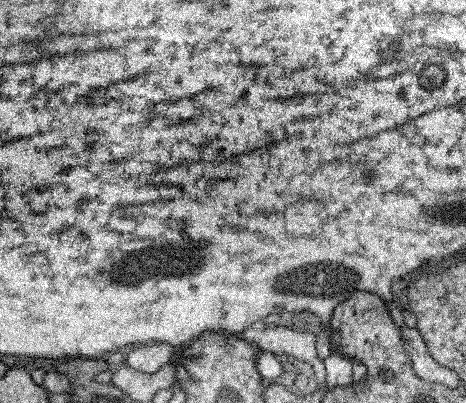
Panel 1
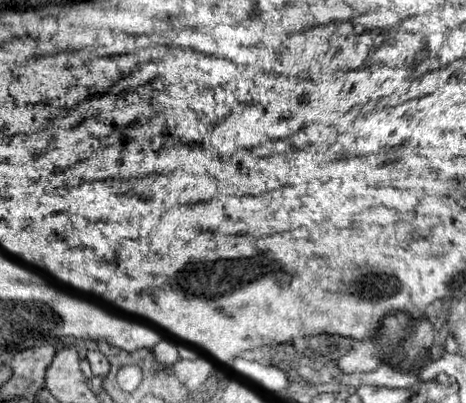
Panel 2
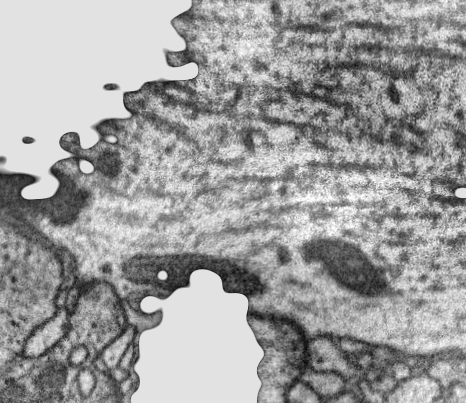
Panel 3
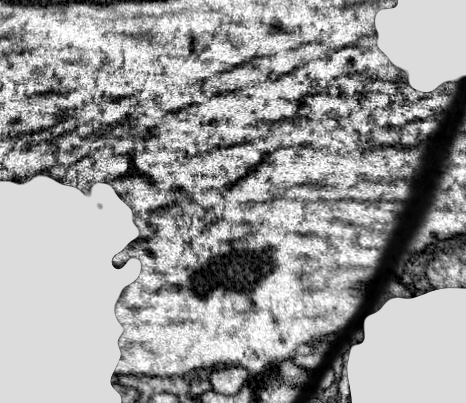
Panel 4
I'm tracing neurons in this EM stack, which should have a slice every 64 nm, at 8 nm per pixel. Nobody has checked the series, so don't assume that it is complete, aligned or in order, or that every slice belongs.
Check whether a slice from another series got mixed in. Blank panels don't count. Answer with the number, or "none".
none

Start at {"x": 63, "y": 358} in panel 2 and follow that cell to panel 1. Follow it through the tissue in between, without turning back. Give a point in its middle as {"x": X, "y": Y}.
{"x": 20, "y": 394}

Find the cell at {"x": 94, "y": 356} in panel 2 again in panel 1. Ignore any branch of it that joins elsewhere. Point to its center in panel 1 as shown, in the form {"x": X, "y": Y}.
{"x": 55, "y": 382}

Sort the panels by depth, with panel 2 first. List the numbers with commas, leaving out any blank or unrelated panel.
2, 4, 1, 3

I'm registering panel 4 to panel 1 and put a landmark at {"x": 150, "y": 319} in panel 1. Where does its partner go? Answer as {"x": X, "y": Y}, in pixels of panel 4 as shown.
{"x": 221, "y": 337}

